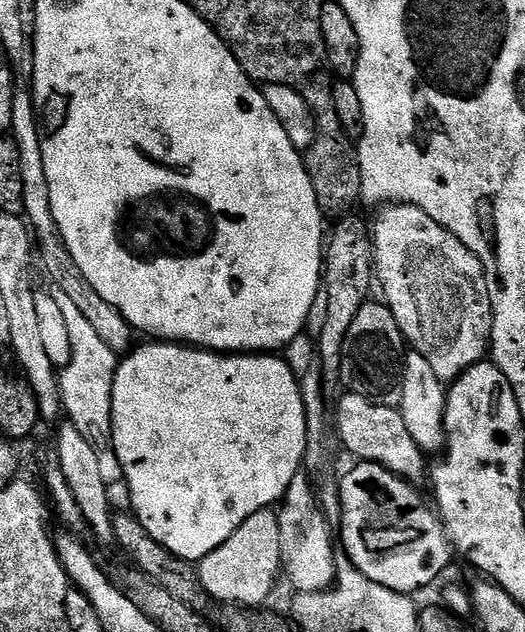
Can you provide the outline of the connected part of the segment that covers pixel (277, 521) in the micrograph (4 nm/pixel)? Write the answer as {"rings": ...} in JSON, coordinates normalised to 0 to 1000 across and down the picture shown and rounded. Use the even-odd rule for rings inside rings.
{"rings":[[[503,804],[499,810],[478,813],[451,834],[429,858],[417,862],[402,877],[389,880],[373,894],[371,903],[381,916],[385,930],[398,941],[400,951],[415,957],[450,956],[463,962],[488,962],[503,957],[505,948],[520,937],[520,922],[528,918],[528,908],[537,903],[533,883],[533,832],[537,818],[526,816],[520,804]]]}

